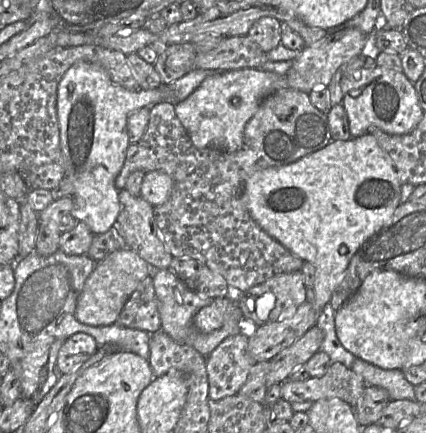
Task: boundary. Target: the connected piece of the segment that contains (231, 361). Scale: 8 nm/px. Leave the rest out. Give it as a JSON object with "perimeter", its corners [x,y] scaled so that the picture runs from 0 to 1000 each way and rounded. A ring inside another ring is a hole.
{"perimeter":[[[561,769],[523,785],[486,824],[486,864],[491,878],[491,921],[519,924],[561,908],[577,885],[589,850],[601,841],[582,815],[585,778]]]}

